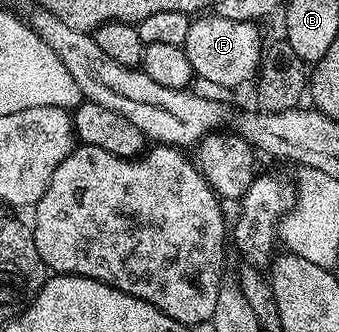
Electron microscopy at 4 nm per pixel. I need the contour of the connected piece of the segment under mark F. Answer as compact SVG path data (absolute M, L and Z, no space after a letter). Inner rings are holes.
M198 16L191 21L184 47L188 64L192 64L195 75L216 88L239 88L249 78L251 81L257 75L264 49L259 27L252 22L224 20L217 16L202 17L206 16Z

